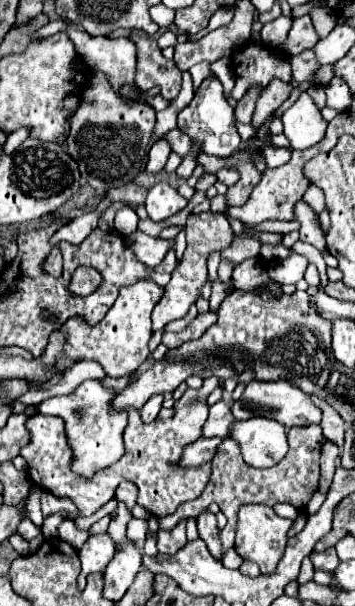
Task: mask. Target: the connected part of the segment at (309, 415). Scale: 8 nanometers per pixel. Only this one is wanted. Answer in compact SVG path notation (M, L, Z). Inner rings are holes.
M252 381L248 383L240 401L232 405L232 413L238 421L250 419L250 417L268 417L268 419L280 421L286 427L304 427L312 423L318 425L322 421L322 411L310 401L306 393L302 393L288 381Z

